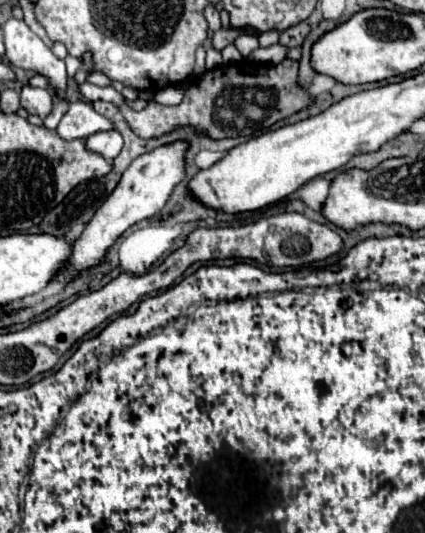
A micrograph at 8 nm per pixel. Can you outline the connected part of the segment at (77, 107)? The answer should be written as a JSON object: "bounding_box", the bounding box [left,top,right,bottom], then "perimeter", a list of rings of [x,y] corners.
{"bounding_box":[56,101,114,141],"perimeter":[[[76,101],[76,103],[70,103],[66,115],[56,127],[56,133],[64,141],[74,141],[74,139],[80,139],[80,137],[86,139],[98,131],[110,131],[110,129],[114,129],[112,119],[106,119],[104,115],[96,113],[92,109],[92,103]]]}

